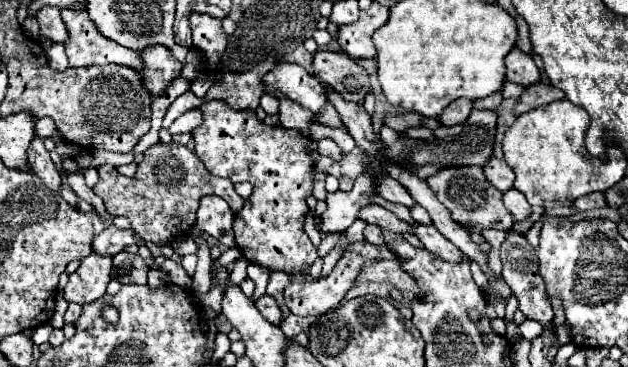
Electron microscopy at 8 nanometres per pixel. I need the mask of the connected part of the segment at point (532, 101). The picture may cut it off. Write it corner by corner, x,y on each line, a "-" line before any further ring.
535,82
533,86
529,86
523,94
521,94
521,98
519,98
519,102
517,102
517,106
515,106
515,112
517,114
523,114
523,112
527,112
527,110
533,110
533,108
537,108
537,106
541,106
541,104
551,104
553,100
561,100
561,98
565,98
565,92
561,92
561,90
557,90
553,84
549,84
549,82

